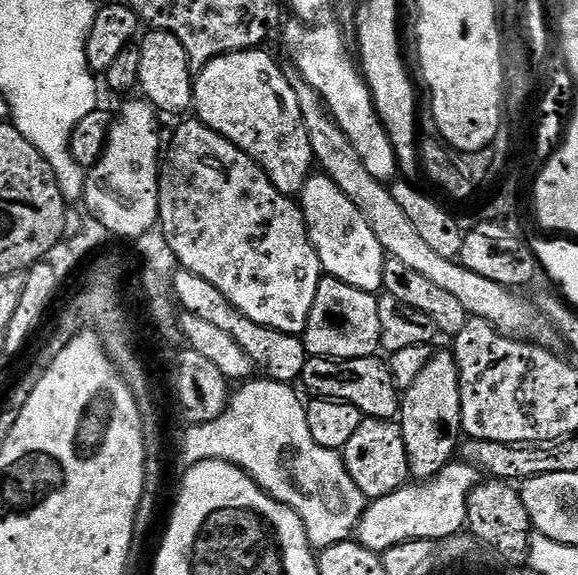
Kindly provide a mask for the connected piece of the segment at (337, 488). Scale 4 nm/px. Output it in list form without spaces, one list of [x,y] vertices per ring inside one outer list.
[[[252,378],[236,387],[231,403],[221,414],[221,418],[186,429],[188,432],[183,440],[183,456],[188,465],[199,464],[202,460],[224,460],[236,464],[241,471],[249,473],[274,500],[297,513],[305,526],[305,534],[311,547],[322,550],[356,535],[359,520],[369,501],[357,482],[349,478],[349,470],[342,455],[336,449],[317,446],[317,441],[309,431],[307,404],[293,389],[291,384],[266,378]]]

